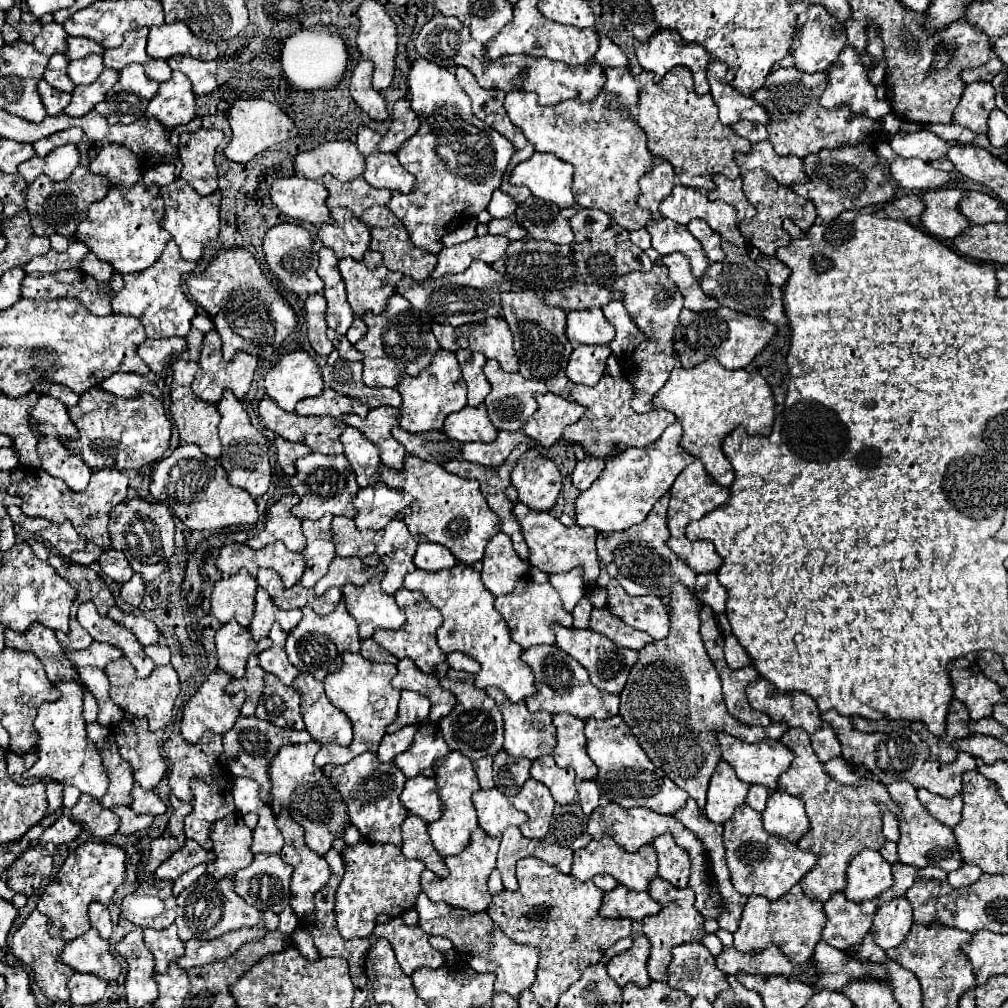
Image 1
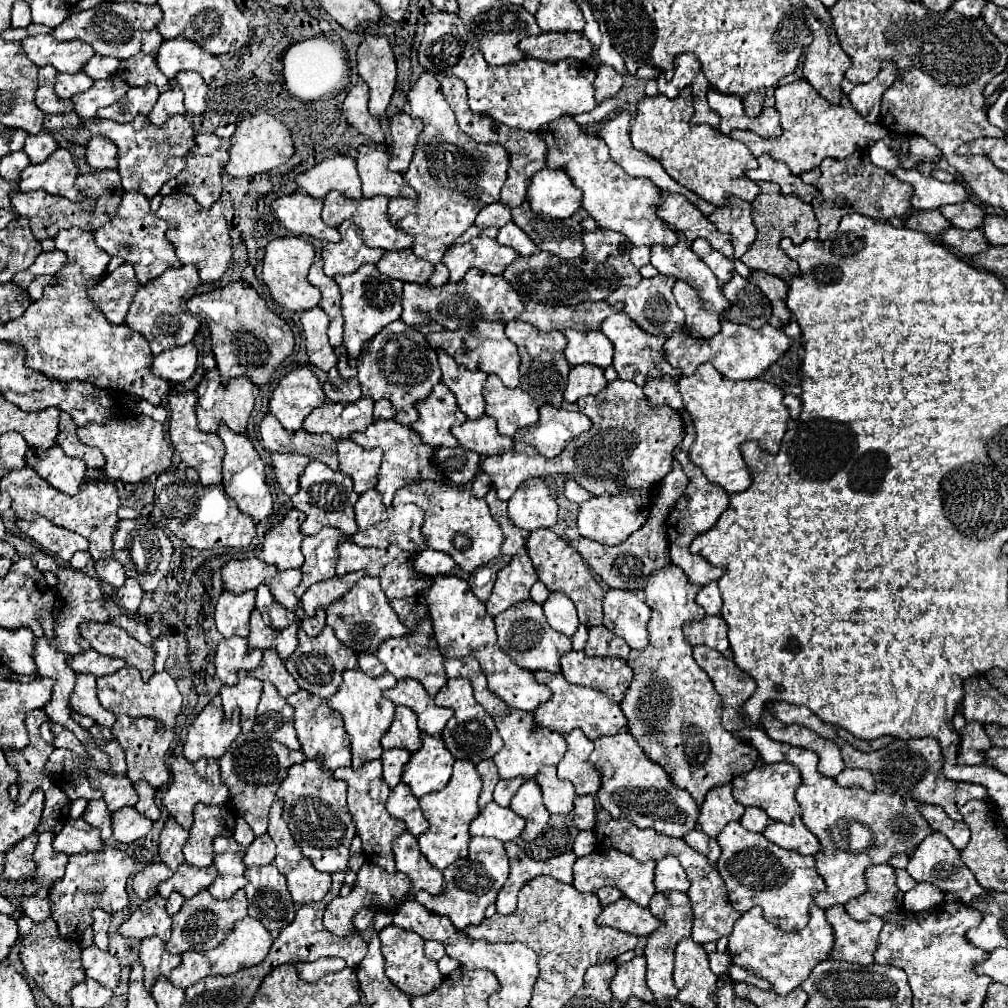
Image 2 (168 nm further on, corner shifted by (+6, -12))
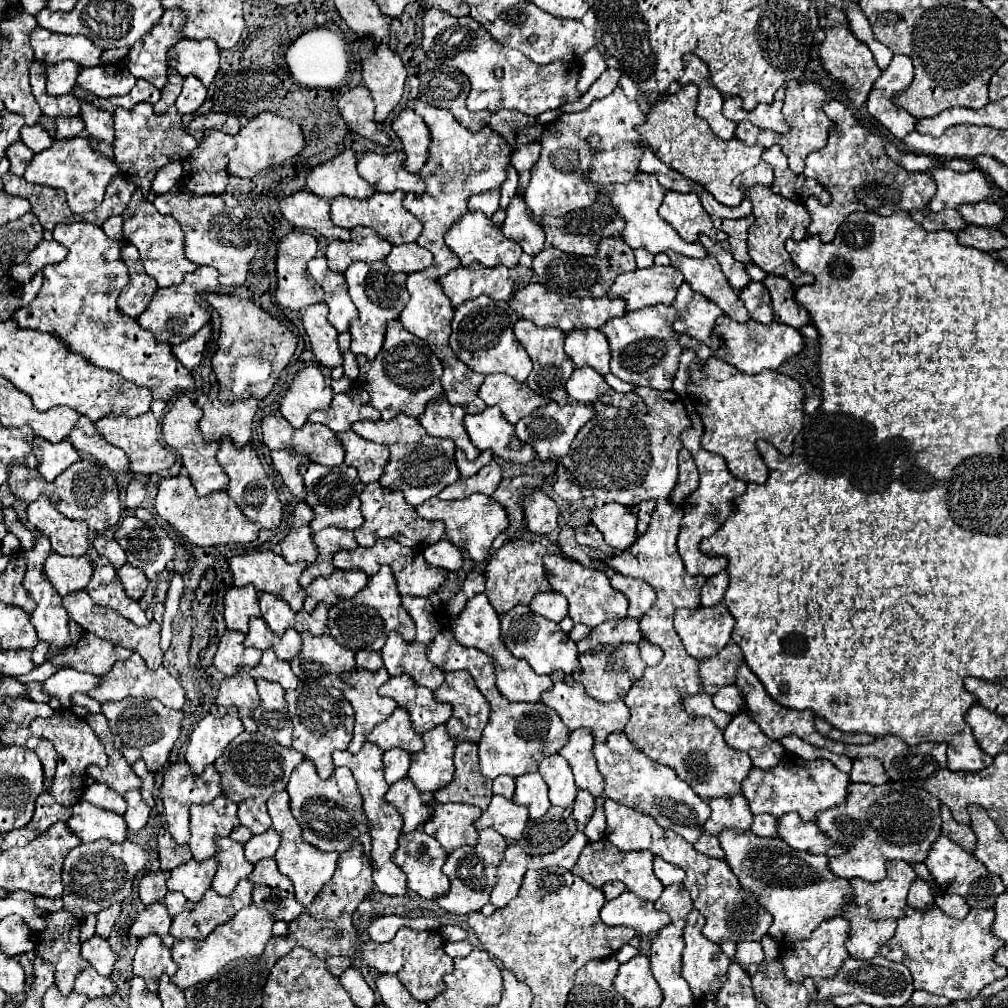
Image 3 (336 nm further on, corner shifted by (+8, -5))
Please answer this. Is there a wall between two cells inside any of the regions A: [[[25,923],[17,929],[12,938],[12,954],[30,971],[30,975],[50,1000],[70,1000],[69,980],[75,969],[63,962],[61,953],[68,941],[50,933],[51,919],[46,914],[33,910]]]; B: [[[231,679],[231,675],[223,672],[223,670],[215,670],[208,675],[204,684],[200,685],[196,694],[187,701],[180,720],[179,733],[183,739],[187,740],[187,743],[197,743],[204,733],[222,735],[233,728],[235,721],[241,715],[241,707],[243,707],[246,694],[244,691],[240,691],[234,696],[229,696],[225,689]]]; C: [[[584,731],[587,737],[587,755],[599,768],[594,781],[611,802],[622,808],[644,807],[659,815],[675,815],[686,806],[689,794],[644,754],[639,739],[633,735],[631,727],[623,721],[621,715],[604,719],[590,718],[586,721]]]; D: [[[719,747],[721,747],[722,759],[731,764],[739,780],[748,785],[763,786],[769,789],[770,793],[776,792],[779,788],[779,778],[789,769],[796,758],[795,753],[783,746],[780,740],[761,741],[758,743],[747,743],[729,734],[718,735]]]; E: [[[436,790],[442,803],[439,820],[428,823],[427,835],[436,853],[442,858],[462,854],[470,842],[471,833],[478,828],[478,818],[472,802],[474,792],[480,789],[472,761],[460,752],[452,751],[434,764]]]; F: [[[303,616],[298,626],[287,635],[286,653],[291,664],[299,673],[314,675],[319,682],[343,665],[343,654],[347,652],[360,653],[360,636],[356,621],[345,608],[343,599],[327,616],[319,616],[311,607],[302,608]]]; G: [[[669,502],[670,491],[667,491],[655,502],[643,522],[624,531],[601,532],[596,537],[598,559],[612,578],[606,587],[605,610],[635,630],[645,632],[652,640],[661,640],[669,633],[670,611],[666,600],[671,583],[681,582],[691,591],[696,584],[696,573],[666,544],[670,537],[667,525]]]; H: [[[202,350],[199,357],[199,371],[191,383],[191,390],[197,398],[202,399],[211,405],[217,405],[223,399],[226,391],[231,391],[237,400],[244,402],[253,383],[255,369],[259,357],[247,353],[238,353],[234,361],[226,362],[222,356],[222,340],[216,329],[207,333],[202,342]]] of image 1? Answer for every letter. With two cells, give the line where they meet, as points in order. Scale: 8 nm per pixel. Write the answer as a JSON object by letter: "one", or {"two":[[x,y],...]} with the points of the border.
{"A":"one","B":"one","C":"one","D":"one","E":"one","F":"one","G":{"two":[[612,579],[630,595],[650,593],[660,596],[665,600]]},"H":"one"}

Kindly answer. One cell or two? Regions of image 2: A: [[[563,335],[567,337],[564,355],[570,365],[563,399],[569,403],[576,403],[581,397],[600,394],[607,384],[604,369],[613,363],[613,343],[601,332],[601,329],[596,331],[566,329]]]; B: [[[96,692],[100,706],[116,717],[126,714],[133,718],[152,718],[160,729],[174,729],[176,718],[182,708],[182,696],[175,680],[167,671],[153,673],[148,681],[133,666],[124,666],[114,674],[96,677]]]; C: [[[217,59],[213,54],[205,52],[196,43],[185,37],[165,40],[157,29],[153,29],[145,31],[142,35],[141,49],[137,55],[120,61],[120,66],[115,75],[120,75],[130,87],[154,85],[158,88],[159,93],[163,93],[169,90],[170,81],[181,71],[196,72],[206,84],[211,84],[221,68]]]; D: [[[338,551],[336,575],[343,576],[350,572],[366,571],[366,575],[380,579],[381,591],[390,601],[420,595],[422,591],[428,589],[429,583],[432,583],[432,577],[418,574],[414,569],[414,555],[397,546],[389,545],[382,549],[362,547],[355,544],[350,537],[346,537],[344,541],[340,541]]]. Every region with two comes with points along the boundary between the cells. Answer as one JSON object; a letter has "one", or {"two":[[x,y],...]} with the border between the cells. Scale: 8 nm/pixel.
{"A":{"two":[[570,367],[580,363],[588,363],[598,365],[603,369]]},"B":"one","C":{"two":[[163,39],[155,54],[155,62],[158,69],[170,80]]},"D":"one"}

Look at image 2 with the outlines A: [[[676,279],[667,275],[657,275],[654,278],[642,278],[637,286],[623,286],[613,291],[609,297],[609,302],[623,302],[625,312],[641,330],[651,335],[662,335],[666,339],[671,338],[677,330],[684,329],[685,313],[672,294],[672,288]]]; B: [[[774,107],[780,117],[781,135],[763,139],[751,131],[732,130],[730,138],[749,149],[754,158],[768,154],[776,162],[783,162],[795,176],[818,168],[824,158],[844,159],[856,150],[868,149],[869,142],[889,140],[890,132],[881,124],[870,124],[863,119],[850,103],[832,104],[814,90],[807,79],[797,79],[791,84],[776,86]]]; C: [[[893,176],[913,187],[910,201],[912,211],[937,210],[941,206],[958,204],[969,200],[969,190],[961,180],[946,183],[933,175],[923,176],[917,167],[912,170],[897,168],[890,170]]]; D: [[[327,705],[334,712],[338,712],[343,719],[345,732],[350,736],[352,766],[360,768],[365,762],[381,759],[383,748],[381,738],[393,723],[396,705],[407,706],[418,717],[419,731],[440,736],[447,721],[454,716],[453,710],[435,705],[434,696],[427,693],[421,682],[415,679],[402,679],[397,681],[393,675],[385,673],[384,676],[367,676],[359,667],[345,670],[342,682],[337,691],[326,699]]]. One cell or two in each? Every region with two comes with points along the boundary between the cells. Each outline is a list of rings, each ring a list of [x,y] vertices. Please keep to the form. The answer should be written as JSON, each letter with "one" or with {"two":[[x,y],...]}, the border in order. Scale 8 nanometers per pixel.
{"A":"one","B":"one","C":"one","D":{"two":[[398,681],[392,688],[388,688],[383,693],[385,697],[396,704]]}}

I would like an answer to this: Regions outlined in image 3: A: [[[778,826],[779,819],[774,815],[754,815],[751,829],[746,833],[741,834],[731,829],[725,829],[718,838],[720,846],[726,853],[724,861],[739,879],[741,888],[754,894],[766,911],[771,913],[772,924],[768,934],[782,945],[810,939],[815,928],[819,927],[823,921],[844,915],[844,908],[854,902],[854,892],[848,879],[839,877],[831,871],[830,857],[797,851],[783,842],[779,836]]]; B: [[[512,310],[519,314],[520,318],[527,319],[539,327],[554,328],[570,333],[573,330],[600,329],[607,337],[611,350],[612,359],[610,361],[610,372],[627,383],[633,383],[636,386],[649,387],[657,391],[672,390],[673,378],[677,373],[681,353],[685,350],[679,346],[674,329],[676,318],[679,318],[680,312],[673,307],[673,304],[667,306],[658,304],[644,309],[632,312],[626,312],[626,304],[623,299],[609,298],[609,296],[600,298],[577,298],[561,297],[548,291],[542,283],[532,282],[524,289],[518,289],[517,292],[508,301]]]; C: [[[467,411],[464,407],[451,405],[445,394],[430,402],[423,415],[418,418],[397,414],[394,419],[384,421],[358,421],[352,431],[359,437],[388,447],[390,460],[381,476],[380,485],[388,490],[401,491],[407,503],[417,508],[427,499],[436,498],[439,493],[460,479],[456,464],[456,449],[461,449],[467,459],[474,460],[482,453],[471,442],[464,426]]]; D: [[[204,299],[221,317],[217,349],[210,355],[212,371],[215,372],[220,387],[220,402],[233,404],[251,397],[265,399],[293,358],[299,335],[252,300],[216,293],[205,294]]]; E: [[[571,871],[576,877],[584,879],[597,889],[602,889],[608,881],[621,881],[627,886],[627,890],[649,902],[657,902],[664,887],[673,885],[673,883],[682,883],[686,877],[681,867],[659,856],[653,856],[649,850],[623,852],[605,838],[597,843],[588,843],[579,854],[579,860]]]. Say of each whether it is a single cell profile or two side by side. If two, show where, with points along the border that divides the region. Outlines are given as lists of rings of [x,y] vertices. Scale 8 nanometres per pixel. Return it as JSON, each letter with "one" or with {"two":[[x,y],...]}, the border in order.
{"A":{"two":[[750,830],[758,836],[779,838]]},"B":{"two":[[625,311],[621,316],[609,319],[599,328]]},"C":{"two":[[418,418],[418,422],[429,434],[450,438],[456,448]]},"D":"one","E":{"two":[[654,856],[652,858],[652,870],[656,878],[664,886]]}}

